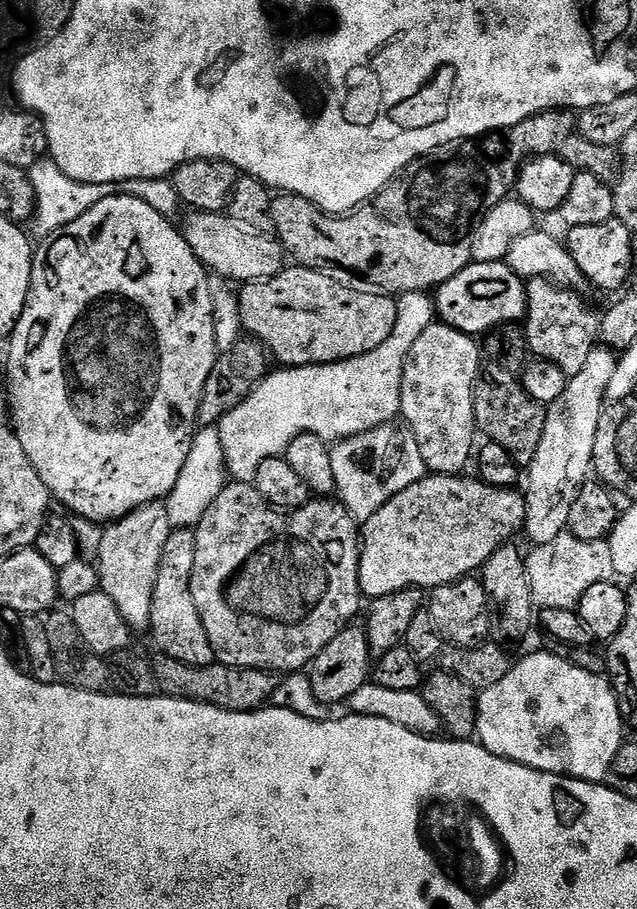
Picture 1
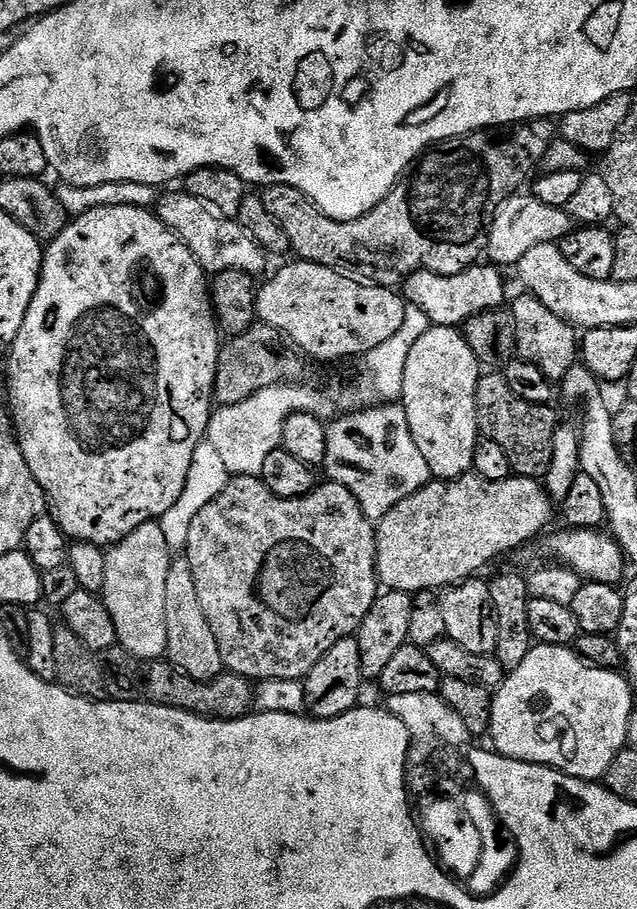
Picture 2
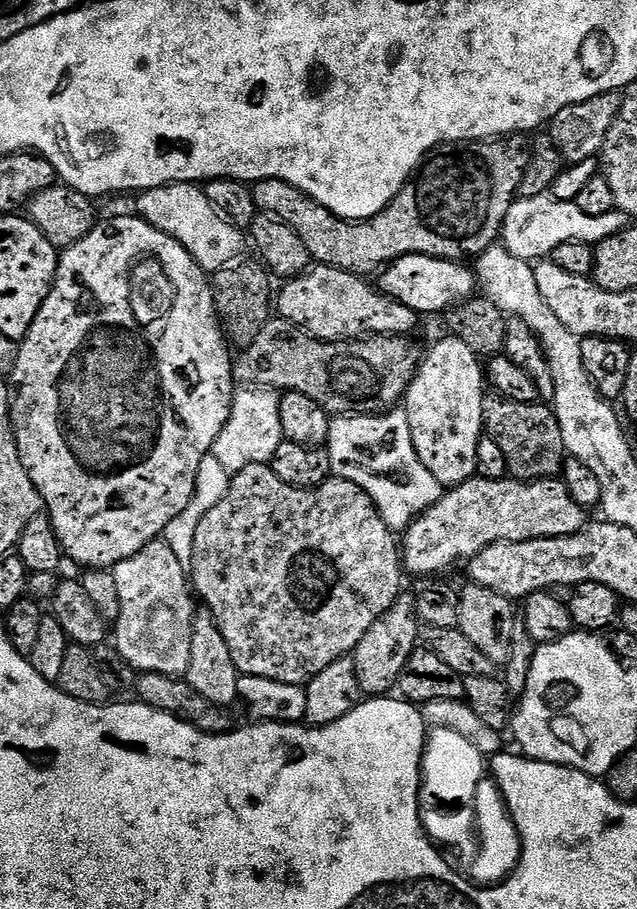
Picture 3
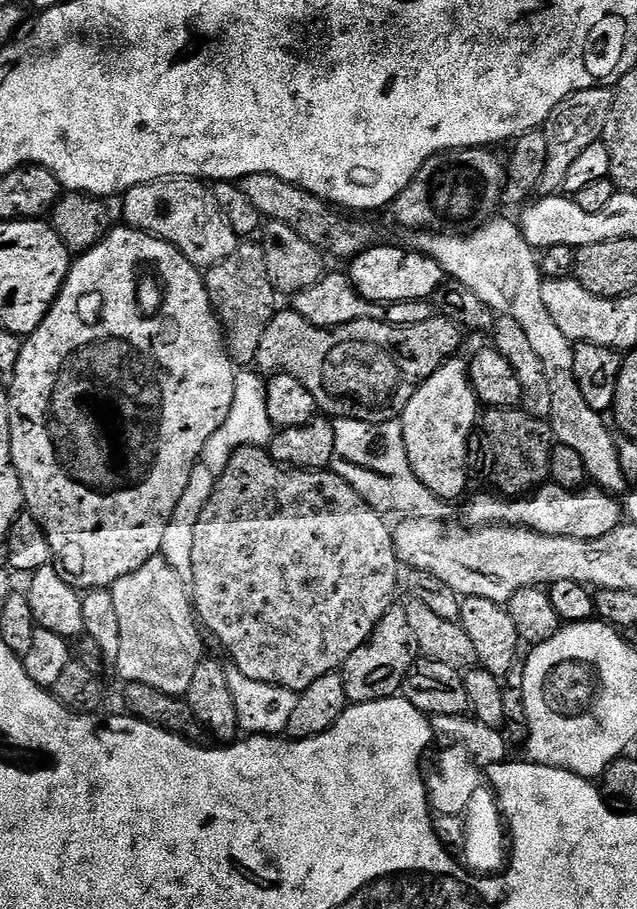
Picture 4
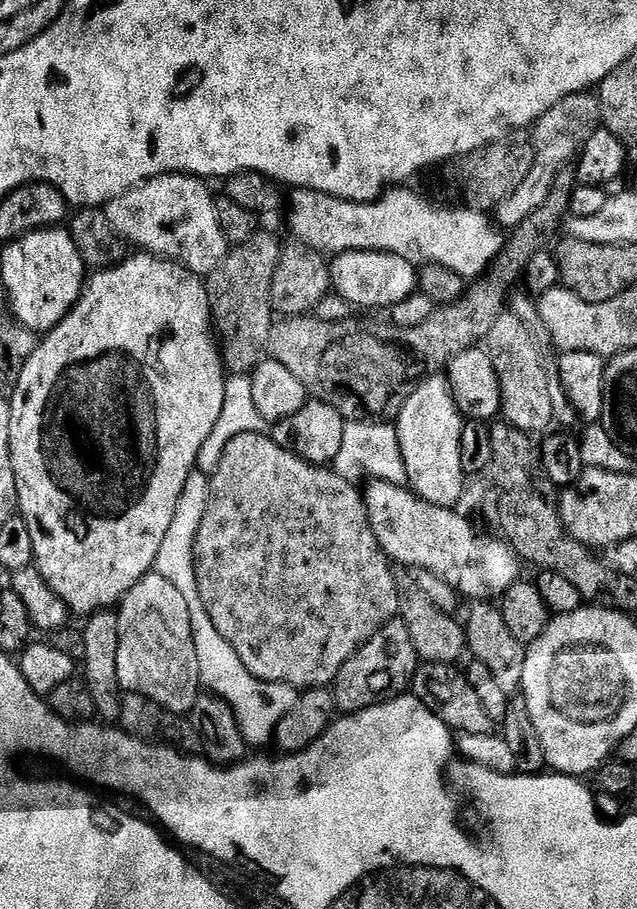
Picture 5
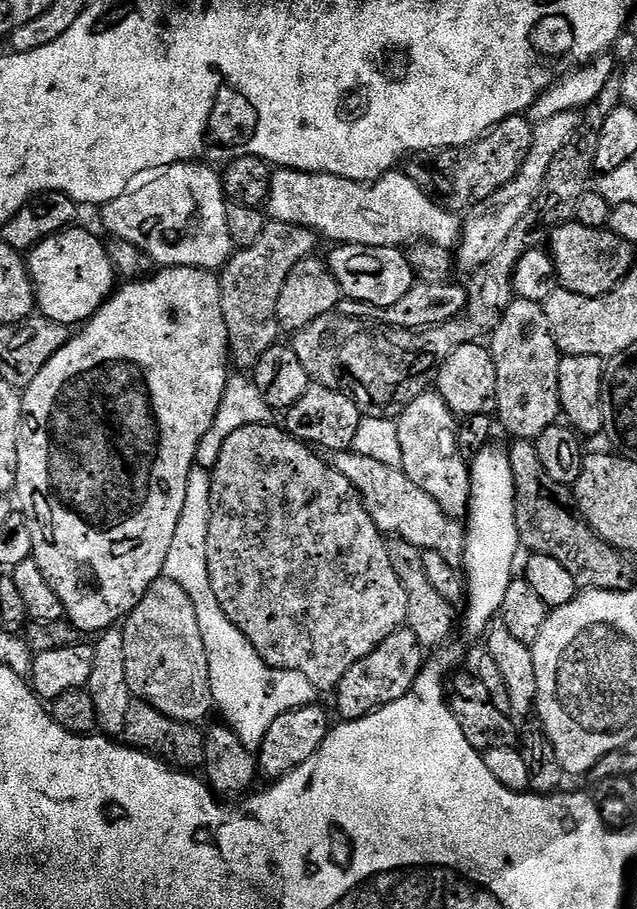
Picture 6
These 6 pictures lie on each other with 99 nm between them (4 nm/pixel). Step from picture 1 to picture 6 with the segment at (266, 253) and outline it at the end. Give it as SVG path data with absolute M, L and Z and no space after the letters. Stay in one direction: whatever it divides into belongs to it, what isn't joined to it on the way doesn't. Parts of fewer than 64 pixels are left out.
M181 162L160 168L147 180L148 184L137 183L110 203L99 205L101 226L121 240L121 245L160 264L156 266L219 269L232 248L226 235L226 201L217 169L207 168L204 162Z

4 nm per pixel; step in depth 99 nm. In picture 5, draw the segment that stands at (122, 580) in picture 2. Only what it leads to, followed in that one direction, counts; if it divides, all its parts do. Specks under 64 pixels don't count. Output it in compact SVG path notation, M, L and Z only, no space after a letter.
M155 574L143 576L120 601L118 615L117 674L121 689L150 698L167 712L191 713L194 702L202 694L202 673L198 670L198 650L194 648L190 610L186 598L178 594L178 586Z

